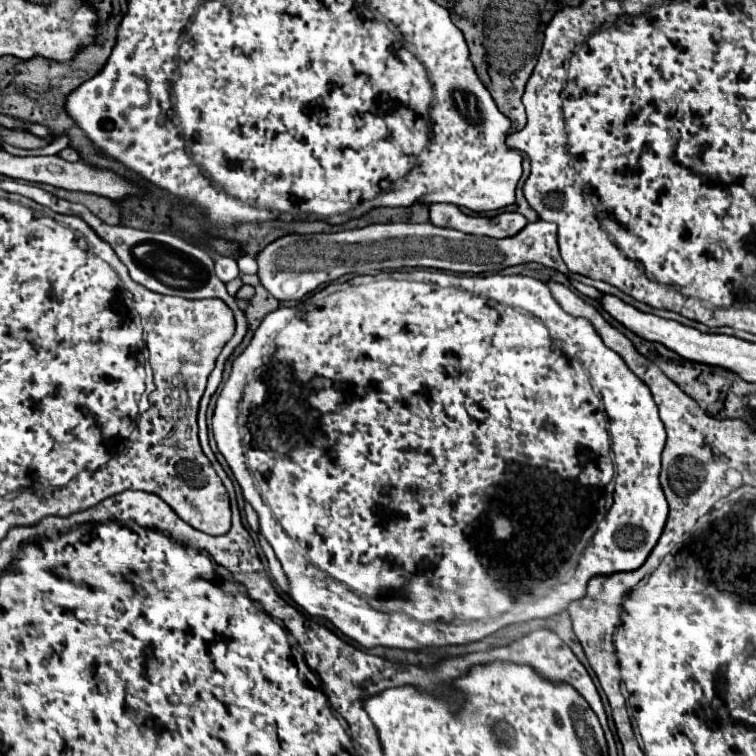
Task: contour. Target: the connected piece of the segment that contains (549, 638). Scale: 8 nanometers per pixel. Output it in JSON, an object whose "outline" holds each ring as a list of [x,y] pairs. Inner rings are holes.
{"outline":[[[534,630],[534,632],[530,632],[530,634],[526,634],[526,636],[518,638],[518,640],[514,640],[512,642],[512,660],[514,662],[528,662],[530,666],[534,666],[546,678],[570,682],[576,690],[580,690],[580,694],[584,694],[584,698],[588,700],[588,704],[592,706],[592,710],[598,714],[604,732],[612,734],[612,730],[608,728],[608,718],[606,718],[600,694],[598,694],[598,690],[596,690],[596,686],[594,686],[588,670],[580,664],[580,660],[574,656],[574,652],[562,642],[562,638],[556,632],[552,632],[552,630]]]}

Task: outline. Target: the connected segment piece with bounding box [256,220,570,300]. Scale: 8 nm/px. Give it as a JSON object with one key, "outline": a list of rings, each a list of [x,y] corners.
{"outline":[[[528,222],[512,238],[488,238],[464,234],[452,228],[428,224],[370,224],[356,230],[334,234],[288,234],[266,244],[256,254],[257,276],[276,300],[300,300],[324,282],[334,282],[344,274],[374,274],[398,268],[438,268],[464,274],[488,274],[522,262],[538,262],[542,266],[570,274],[560,258],[556,244],[556,226],[552,222]]]}

